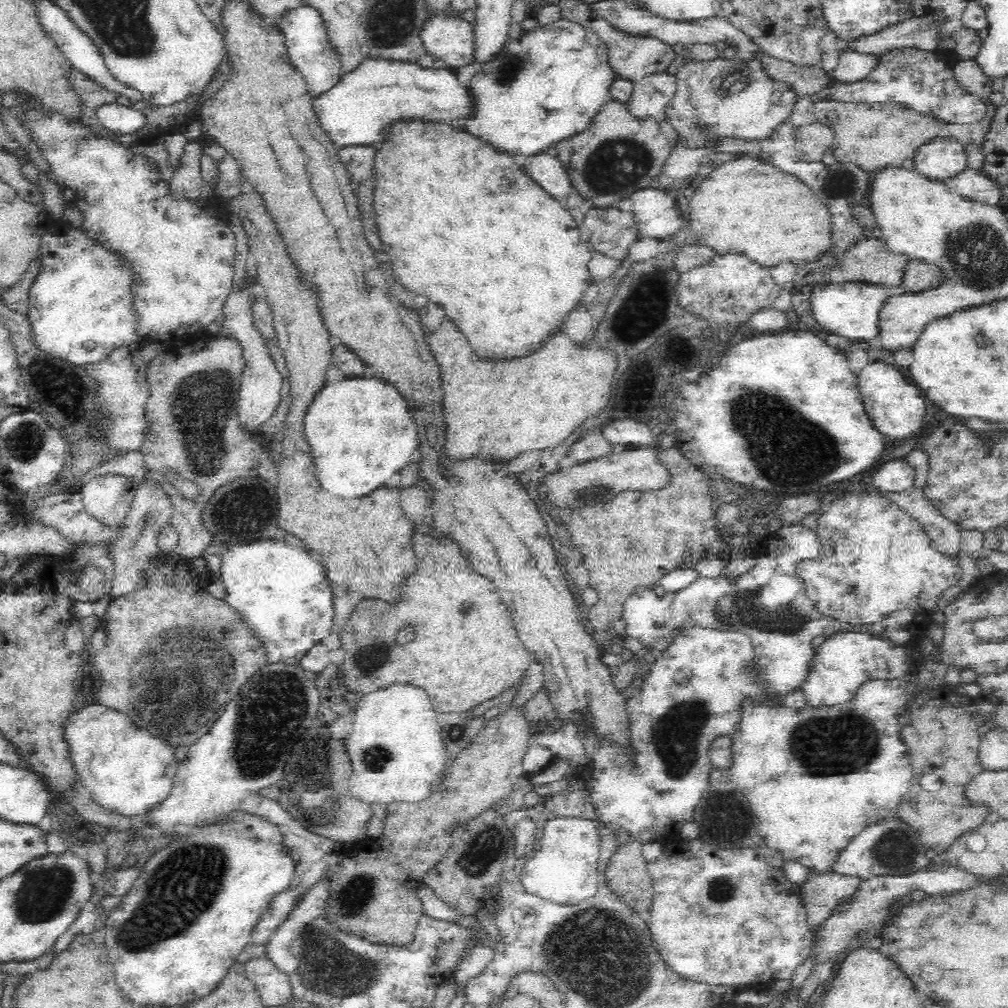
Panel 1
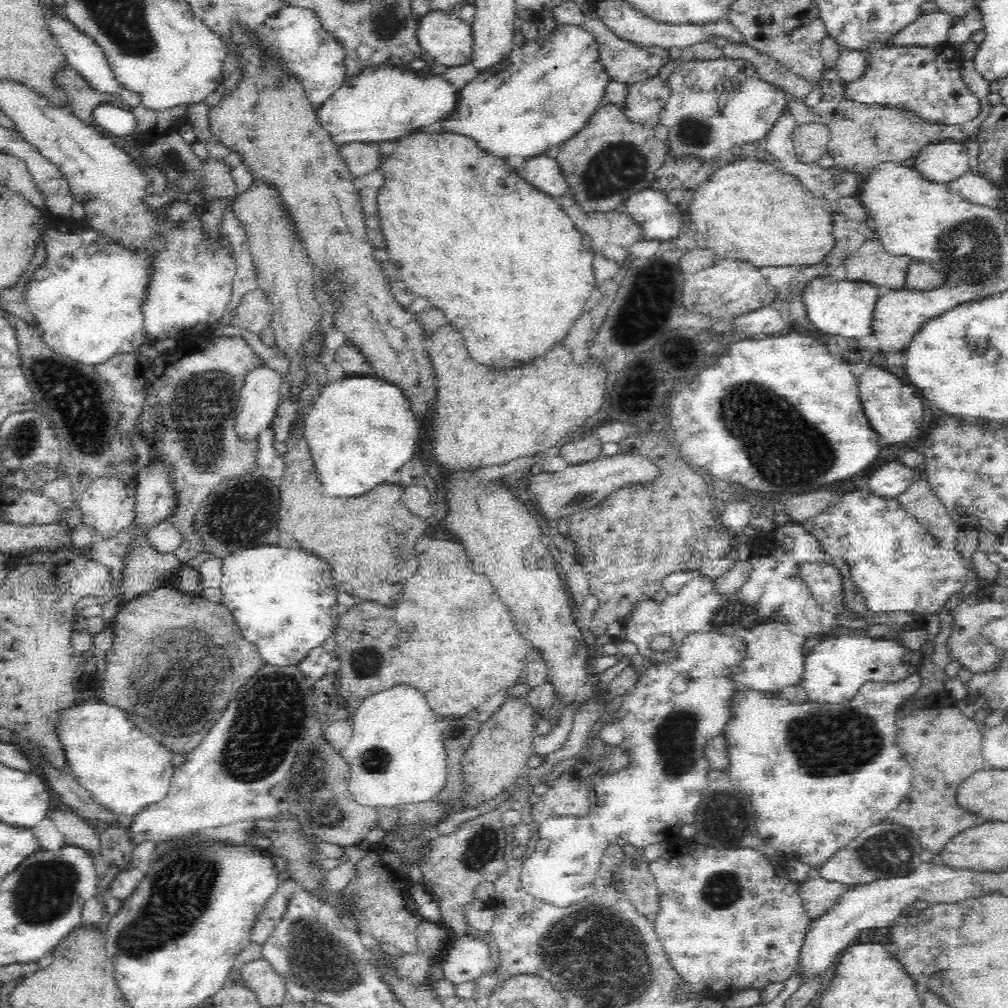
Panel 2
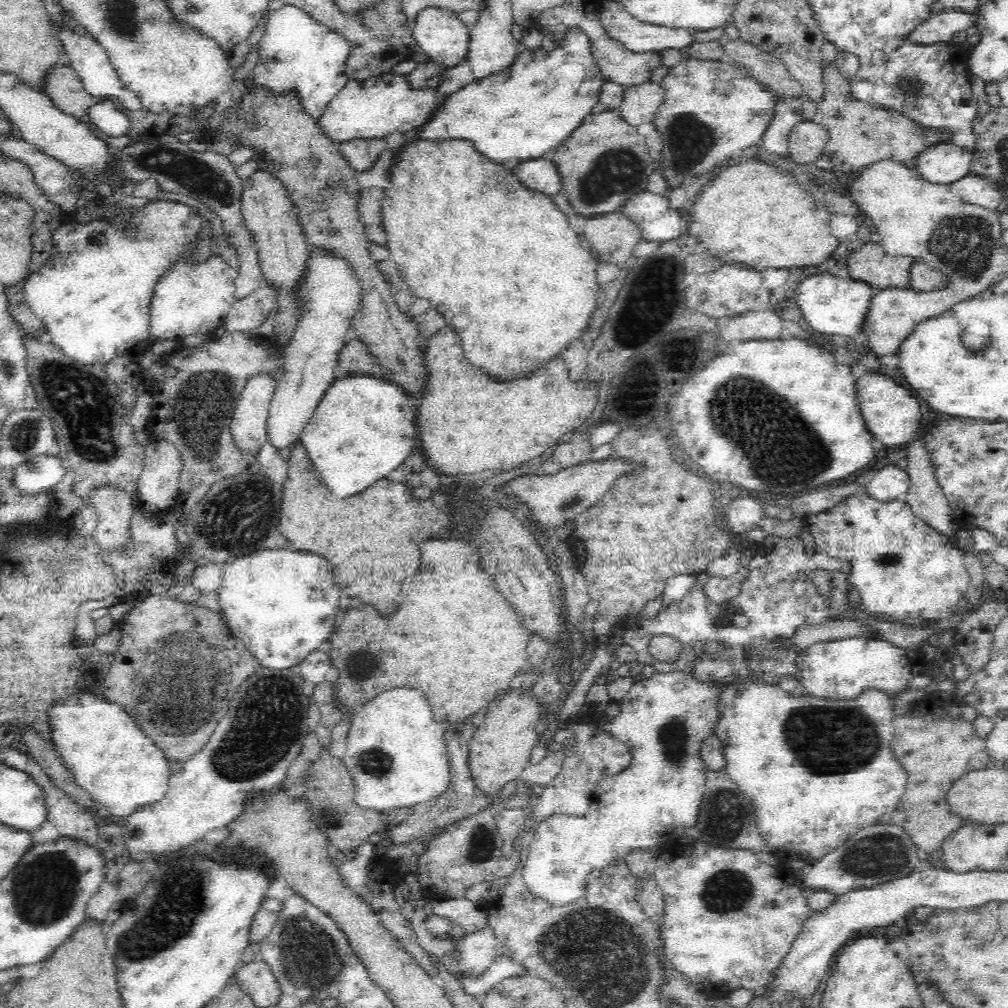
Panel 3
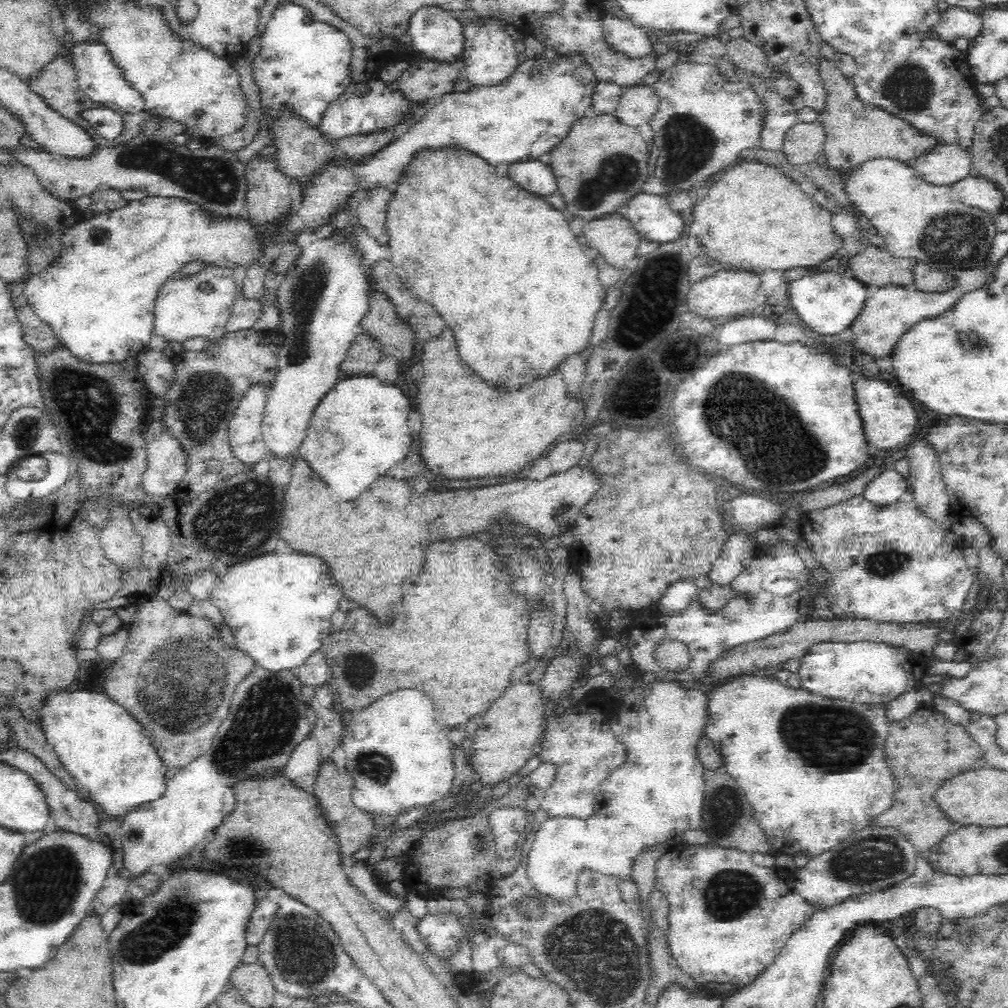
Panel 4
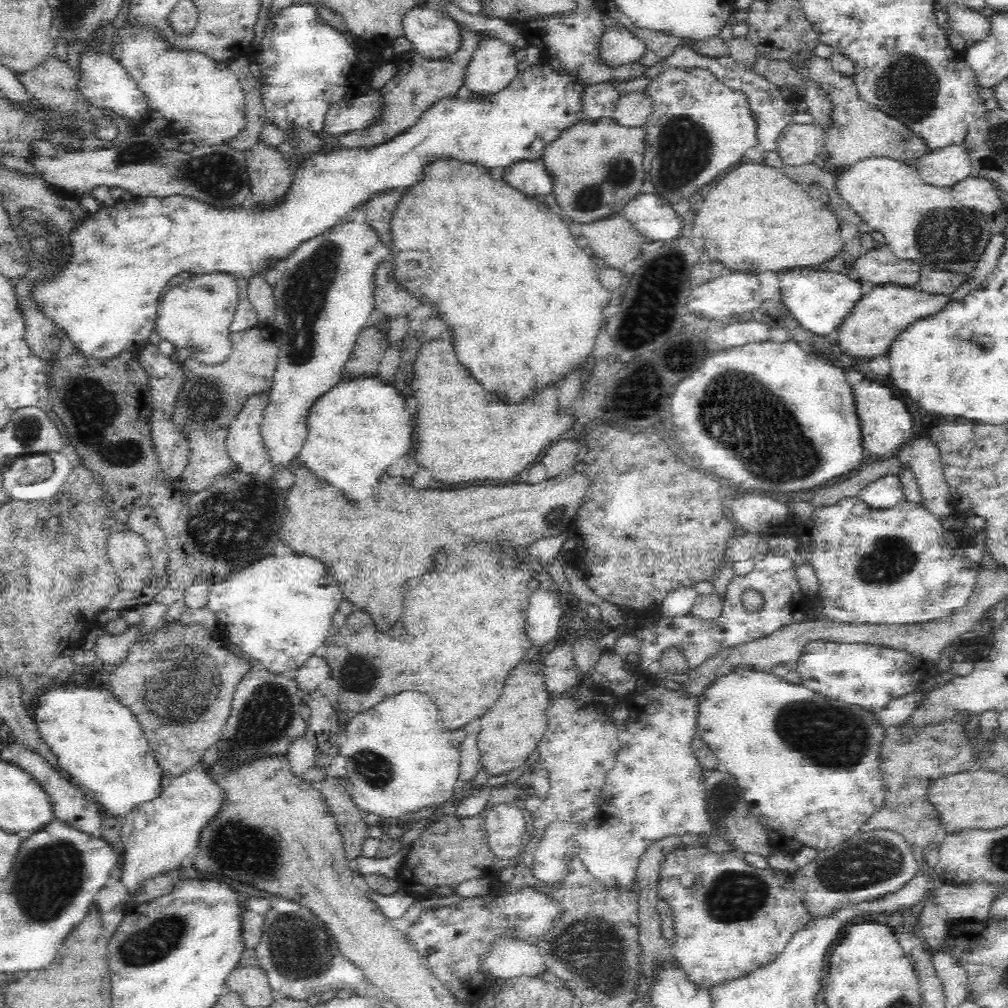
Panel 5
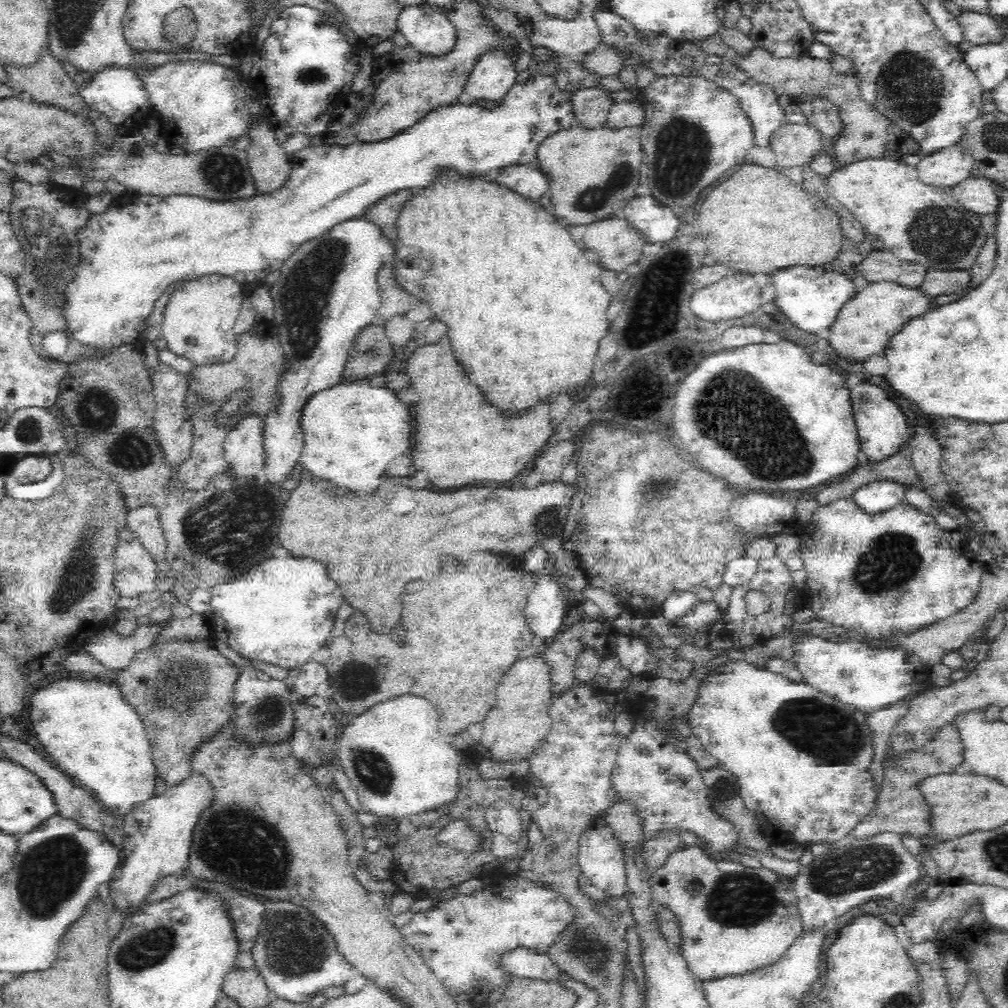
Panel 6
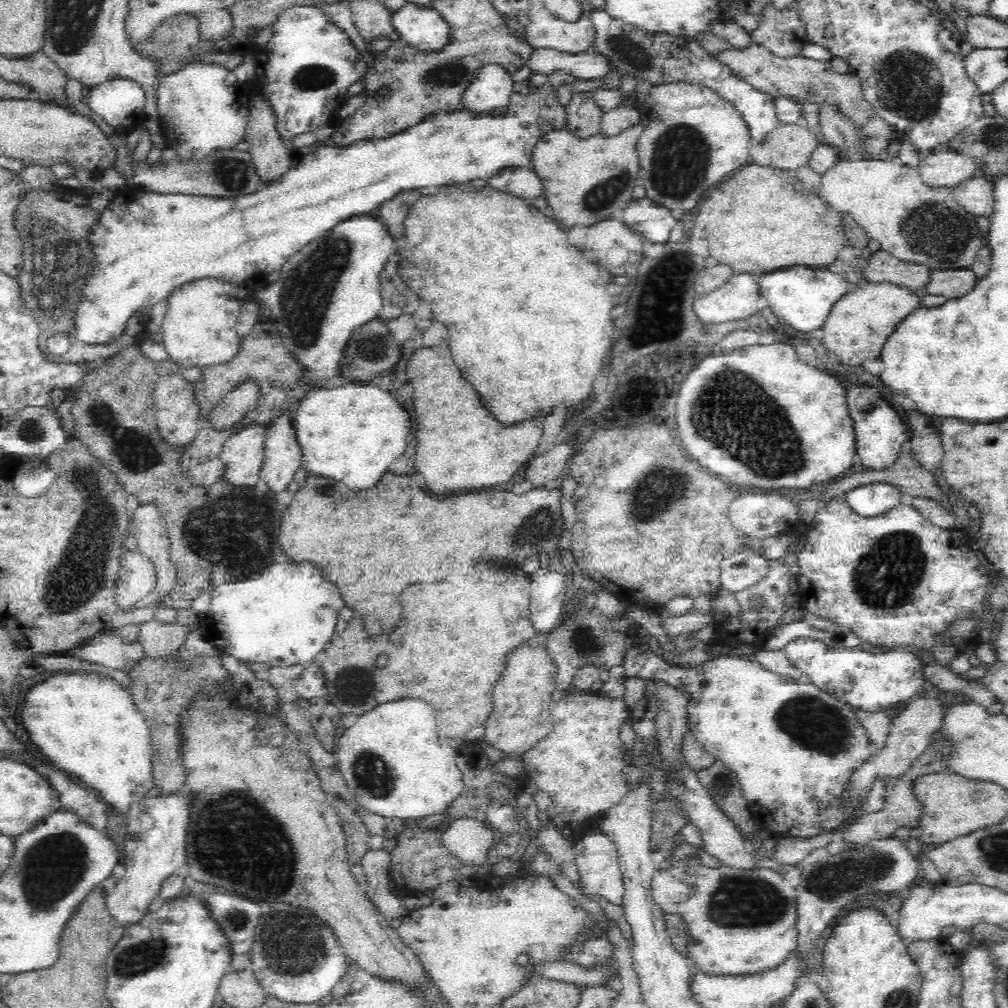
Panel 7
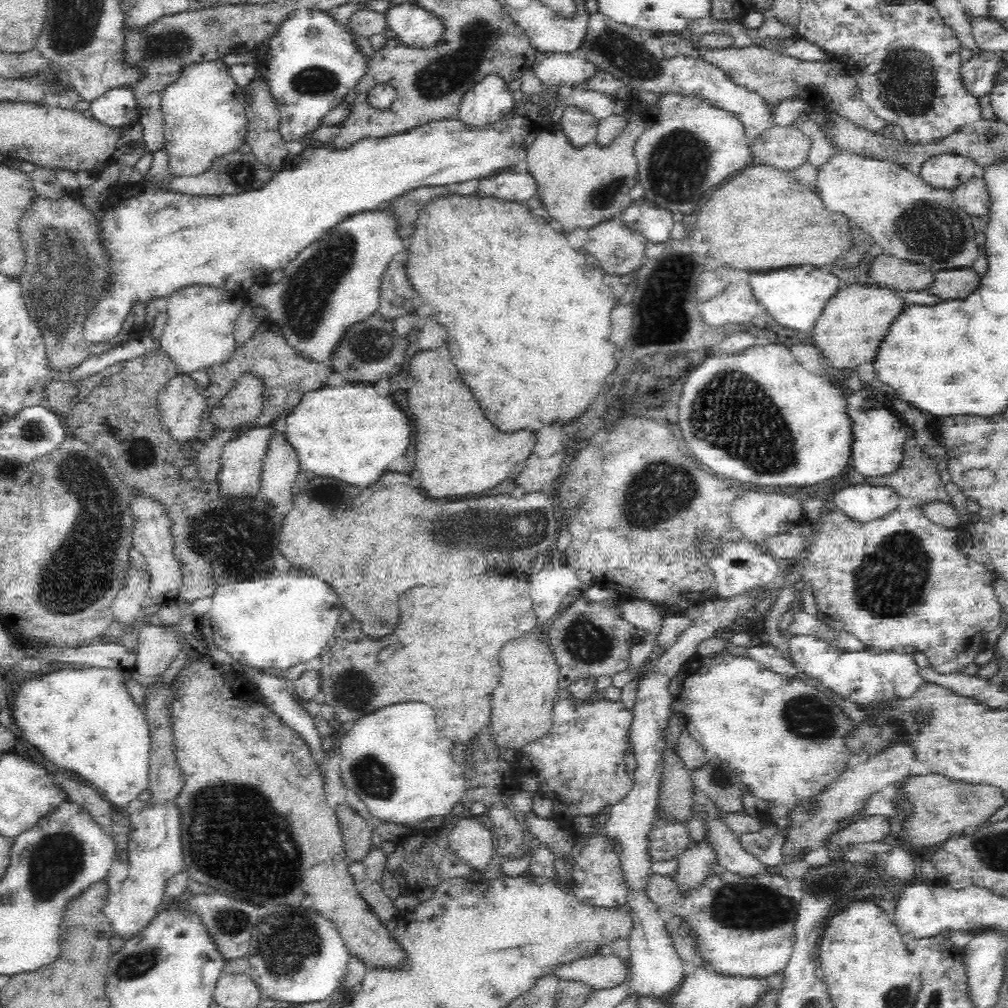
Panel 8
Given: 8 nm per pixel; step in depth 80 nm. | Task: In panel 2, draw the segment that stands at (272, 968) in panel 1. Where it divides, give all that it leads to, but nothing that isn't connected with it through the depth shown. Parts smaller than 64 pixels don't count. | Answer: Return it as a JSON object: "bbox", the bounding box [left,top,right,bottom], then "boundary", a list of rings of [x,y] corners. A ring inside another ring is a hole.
{"bbox":[240,958,286,1007],"boundary":[[[262,958],[240,965],[244,985],[256,992],[263,1007],[283,1004],[286,983],[268,960]]]}

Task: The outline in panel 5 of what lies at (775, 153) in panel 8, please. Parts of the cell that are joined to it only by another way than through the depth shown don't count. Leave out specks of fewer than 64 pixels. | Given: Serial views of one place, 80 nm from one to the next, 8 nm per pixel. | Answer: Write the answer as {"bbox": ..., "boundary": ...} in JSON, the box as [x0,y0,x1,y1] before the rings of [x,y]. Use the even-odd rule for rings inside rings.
{"bbox":[776,122,825,166],"boundary":[[[792,122],[780,132],[776,152],[784,166],[800,166],[814,163],[823,155],[825,131],[820,124],[796,124]]]}

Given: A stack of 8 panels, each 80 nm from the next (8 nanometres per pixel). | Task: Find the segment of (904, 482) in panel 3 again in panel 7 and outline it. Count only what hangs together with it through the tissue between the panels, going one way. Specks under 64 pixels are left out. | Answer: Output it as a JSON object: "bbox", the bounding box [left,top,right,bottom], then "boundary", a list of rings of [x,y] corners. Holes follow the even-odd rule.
{"bbox":[846,483,902,518],"boundary":[[[872,483],[850,490],[846,496],[848,505],[860,515],[872,518],[888,512],[900,503],[902,491],[888,483]]]}

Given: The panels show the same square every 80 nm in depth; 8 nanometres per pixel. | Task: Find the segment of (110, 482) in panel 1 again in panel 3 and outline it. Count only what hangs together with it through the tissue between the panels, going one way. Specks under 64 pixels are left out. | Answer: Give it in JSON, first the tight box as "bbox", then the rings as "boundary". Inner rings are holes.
{"bbox":[82,483,139,552],"boundary":[[[106,483],[88,491],[88,494],[82,499],[82,504],[92,506],[92,510],[96,512],[96,527],[92,538],[99,548],[106,552],[114,552],[114,550],[123,548],[129,533],[130,519],[139,508],[136,495],[128,494],[128,491],[123,491],[112,483]]]}

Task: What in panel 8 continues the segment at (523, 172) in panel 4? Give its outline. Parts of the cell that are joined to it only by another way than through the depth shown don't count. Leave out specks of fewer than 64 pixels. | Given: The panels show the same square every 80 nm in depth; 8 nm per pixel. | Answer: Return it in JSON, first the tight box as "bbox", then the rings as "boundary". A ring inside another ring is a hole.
{"bbox":[477,172,538,202],"boundary":[[[502,172],[489,178],[481,179],[477,194],[492,195],[510,201],[525,202],[534,198],[538,187],[532,174],[518,172]]]}

